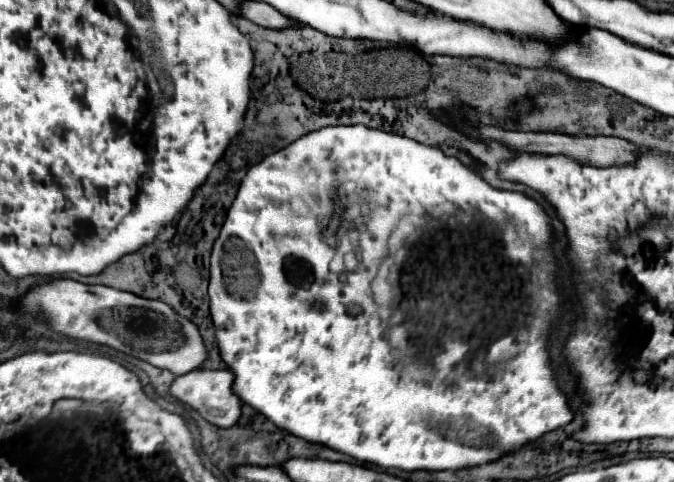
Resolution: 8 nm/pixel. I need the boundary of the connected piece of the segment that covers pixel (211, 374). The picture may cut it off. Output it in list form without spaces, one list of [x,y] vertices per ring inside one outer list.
[[[196,369],[186,375],[180,375],[170,383],[168,395],[172,399],[192,407],[194,411],[198,411],[198,415],[202,419],[206,419],[208,423],[212,423],[216,427],[232,427],[240,417],[240,399],[232,393],[232,373],[228,369],[226,371]]]

